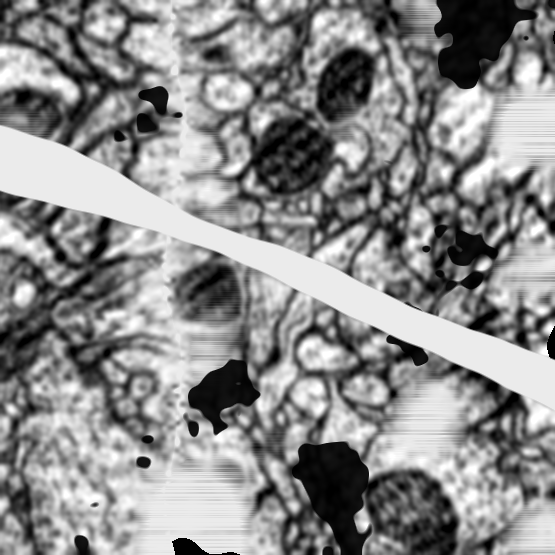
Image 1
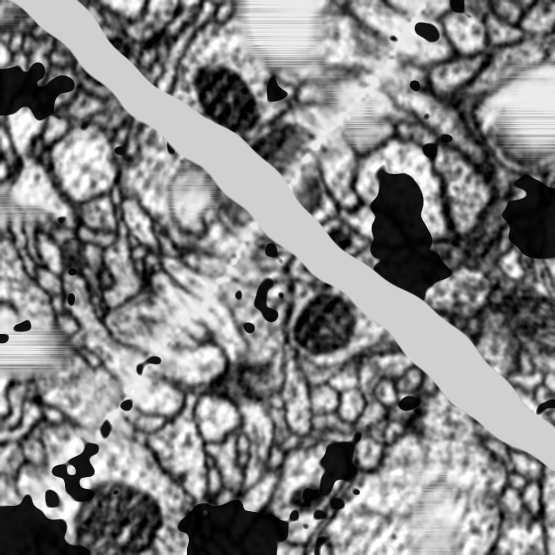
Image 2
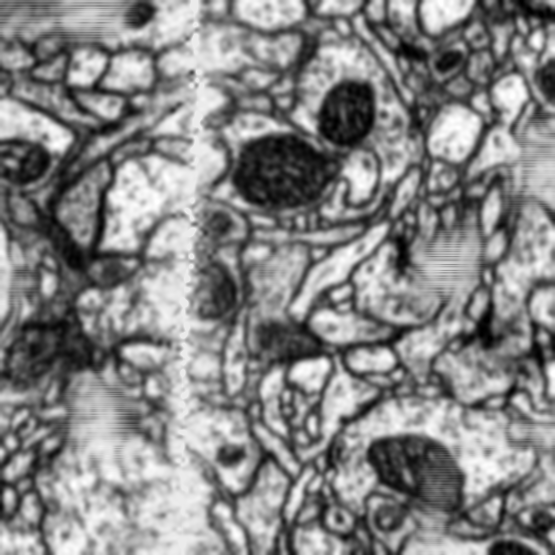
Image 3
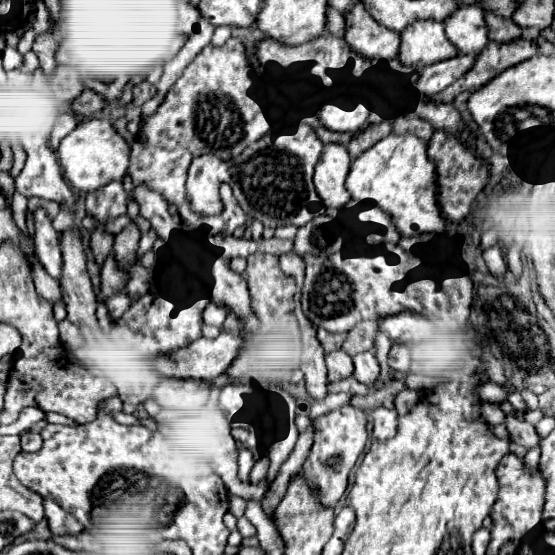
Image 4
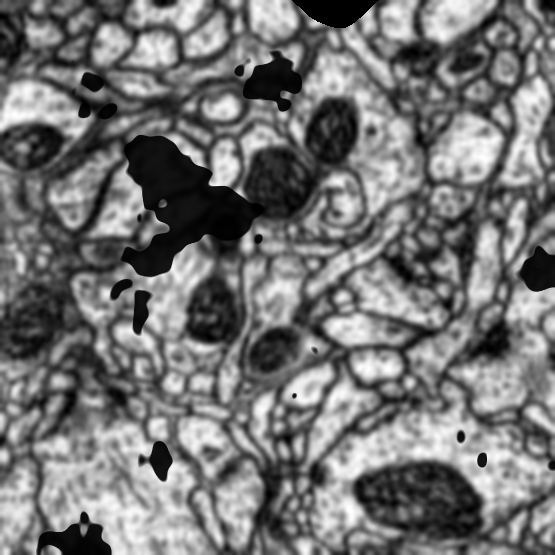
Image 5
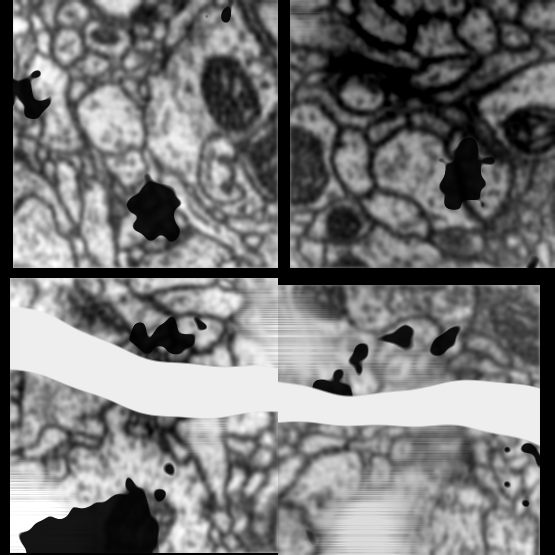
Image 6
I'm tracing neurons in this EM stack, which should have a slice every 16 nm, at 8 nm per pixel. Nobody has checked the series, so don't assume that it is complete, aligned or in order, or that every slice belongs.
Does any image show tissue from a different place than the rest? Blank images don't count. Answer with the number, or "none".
none

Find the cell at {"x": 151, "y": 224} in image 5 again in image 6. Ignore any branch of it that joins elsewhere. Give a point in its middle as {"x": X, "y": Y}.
{"x": 402, "y": 217}

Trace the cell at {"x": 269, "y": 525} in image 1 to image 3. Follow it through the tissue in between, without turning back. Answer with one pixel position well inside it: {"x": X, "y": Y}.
{"x": 260, "y": 508}

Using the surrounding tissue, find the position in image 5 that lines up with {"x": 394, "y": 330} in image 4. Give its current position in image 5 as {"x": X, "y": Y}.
{"x": 148, "y": 345}

